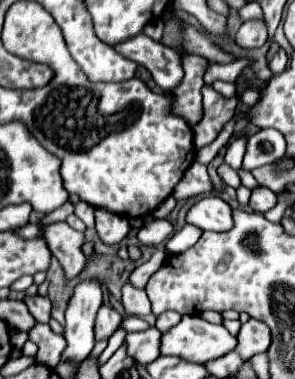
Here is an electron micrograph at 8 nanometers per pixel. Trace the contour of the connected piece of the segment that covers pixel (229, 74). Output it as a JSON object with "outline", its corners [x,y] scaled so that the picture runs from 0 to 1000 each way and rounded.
{"outline":[[[810,156],[797,166],[769,166],[769,172],[736,172],[736,166],[708,166],[708,182],[695,193],[695,219],[722,222],[722,208],[756,208],[756,214],[797,214],[797,203],[810,203],[810,193],[844,177],[837,156]]]}

